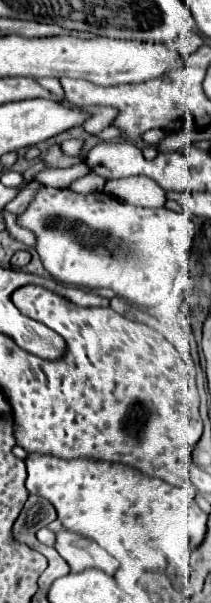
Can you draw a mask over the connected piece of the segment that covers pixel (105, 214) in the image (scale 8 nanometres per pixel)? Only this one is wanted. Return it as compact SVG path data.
M40 187L30 201L28 209L16 217L16 223L36 235L36 253L40 255L44 267L62 283L100 289L108 287L118 297L128 299L140 307L154 307L168 297L174 285L174 271L178 261L190 259L190 249L194 241L194 223L184 215L160 209L144 209L122 203L106 193L78 195L70 189Z

